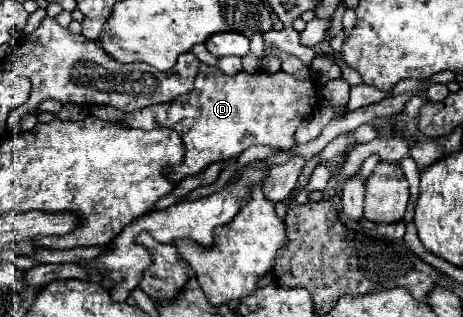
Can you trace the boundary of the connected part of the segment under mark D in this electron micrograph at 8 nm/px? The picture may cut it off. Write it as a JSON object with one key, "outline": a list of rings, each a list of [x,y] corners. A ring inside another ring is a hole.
{"outline":[[[202,64],[190,94],[176,98],[176,102],[134,110],[124,116],[124,122],[144,130],[164,126],[180,134],[186,146],[186,156],[176,170],[168,170],[168,178],[180,182],[186,176],[196,176],[212,162],[236,158],[254,144],[290,150],[294,146],[296,128],[310,118],[316,104],[318,93],[312,80],[300,80],[282,70],[276,74],[266,74],[262,70],[248,74],[242,70],[236,76],[228,76],[214,66]]]}

